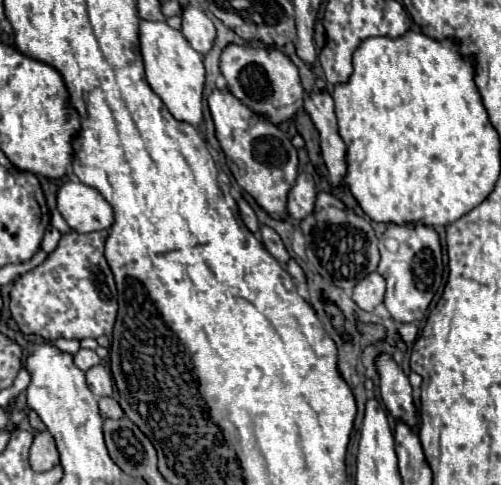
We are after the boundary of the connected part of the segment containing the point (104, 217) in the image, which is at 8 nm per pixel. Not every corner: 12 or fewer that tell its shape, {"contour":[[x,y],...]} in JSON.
{"contour":[[68,181],[58,211],[76,233],[108,229],[110,203],[94,187]]}

